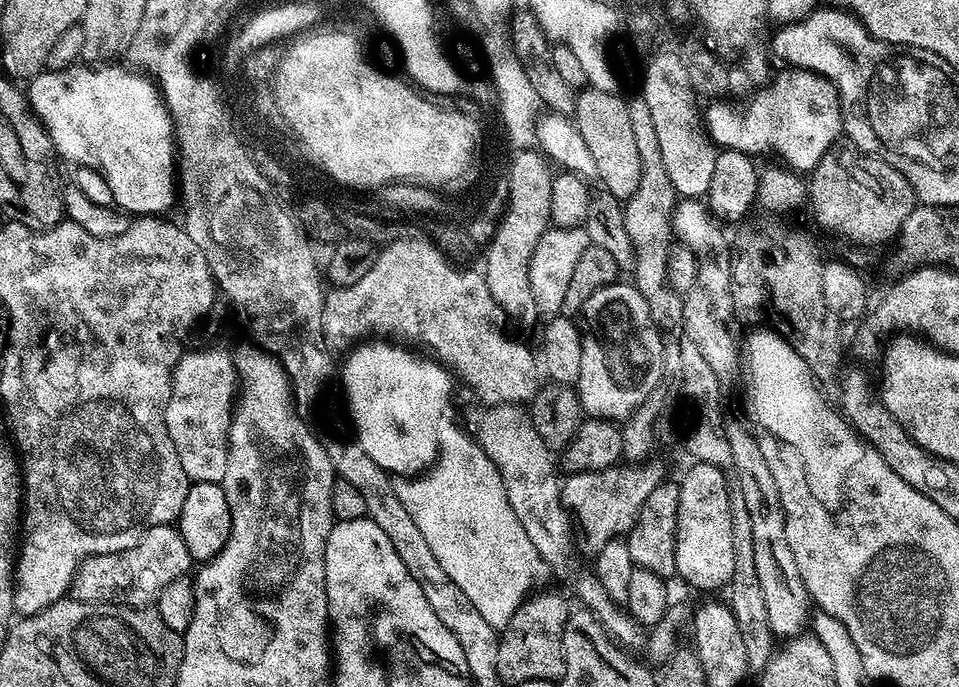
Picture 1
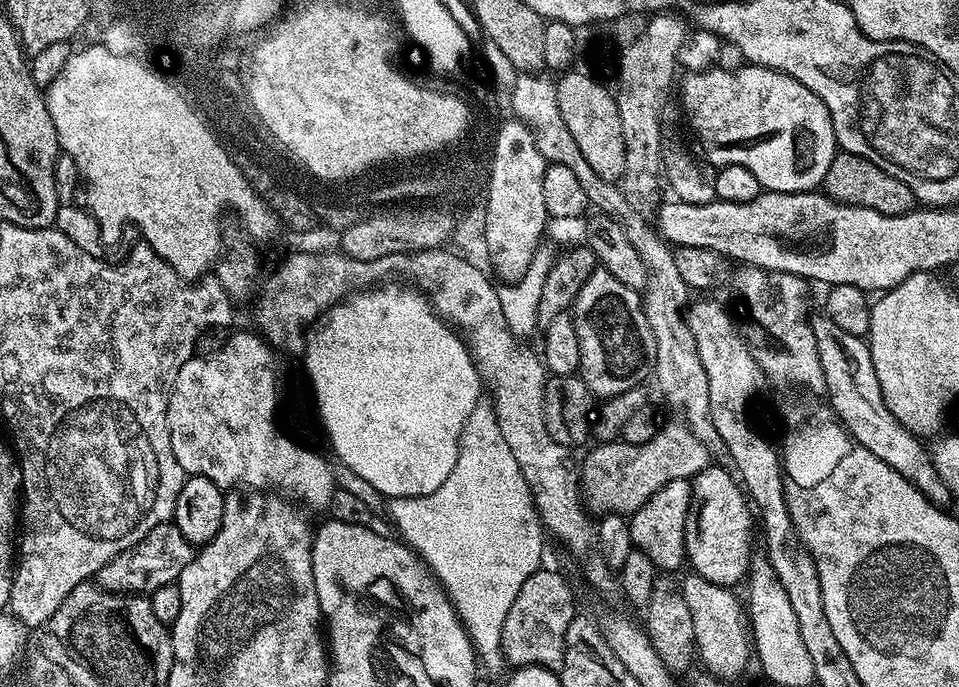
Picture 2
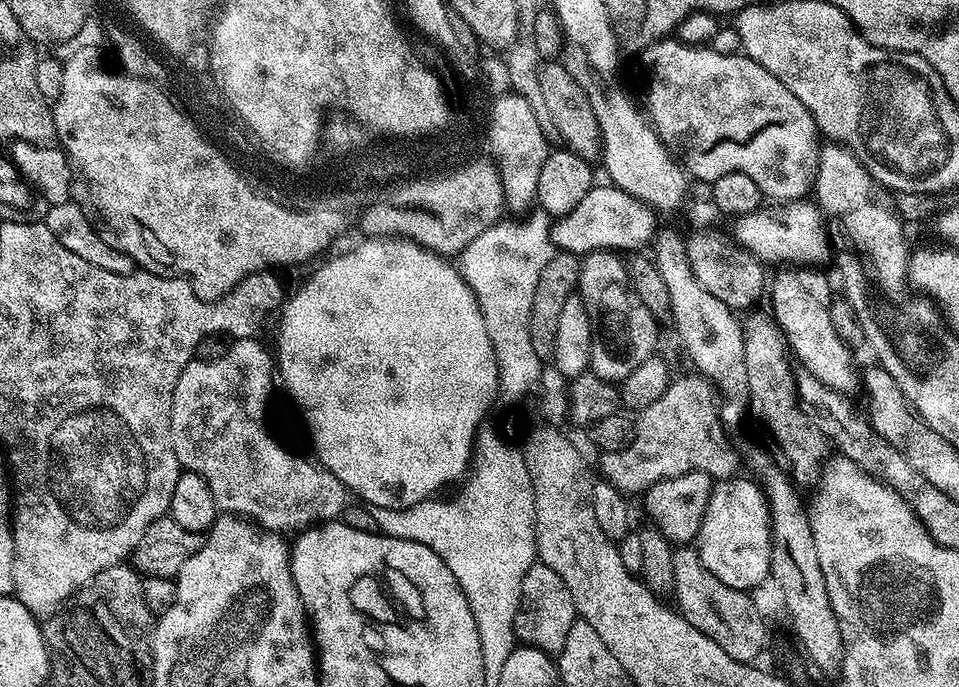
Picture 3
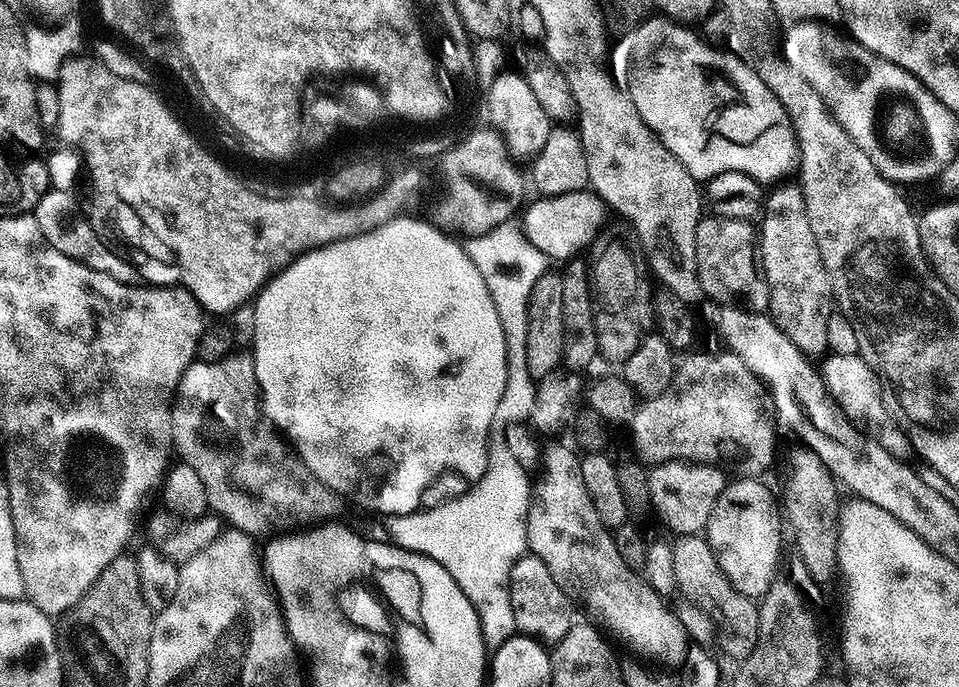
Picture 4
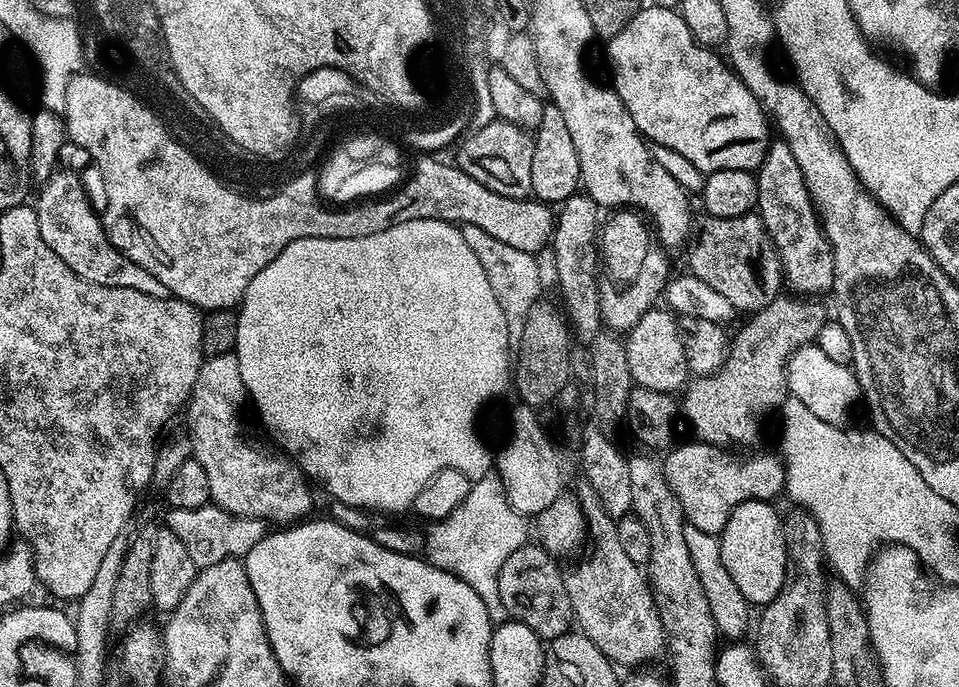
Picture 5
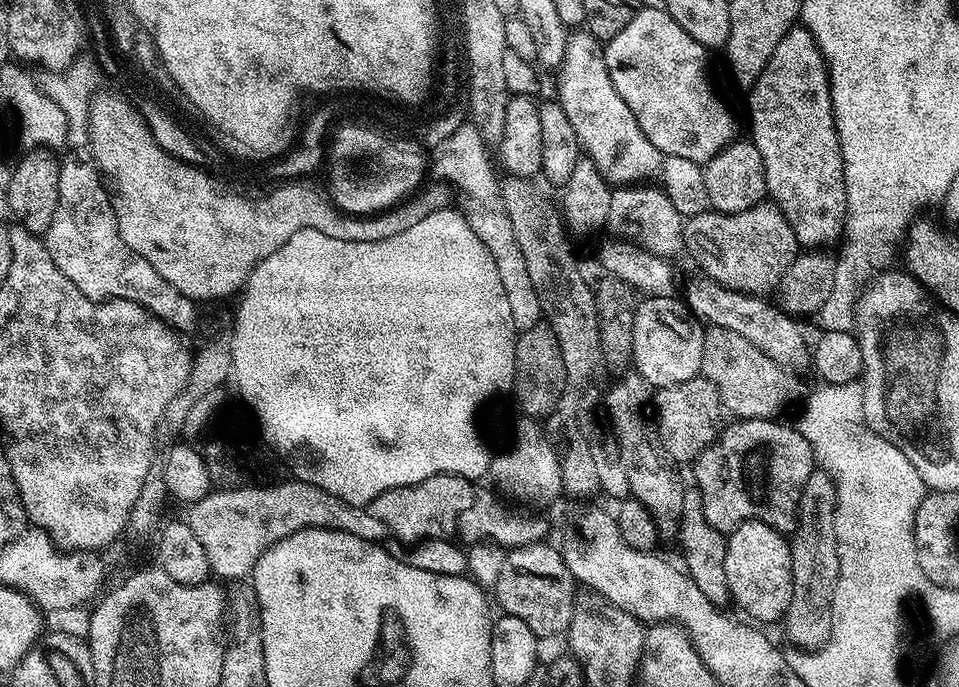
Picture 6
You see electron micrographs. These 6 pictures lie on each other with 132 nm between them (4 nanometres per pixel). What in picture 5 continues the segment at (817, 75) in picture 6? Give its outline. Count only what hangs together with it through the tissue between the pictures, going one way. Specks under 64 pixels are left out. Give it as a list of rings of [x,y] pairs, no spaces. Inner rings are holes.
[[[783,142],[769,143],[768,153],[760,163],[755,178],[758,186],[758,215],[768,230],[772,247],[780,254],[780,267],[787,287],[789,284],[793,293],[808,298],[815,297],[812,296],[815,292],[827,293],[834,282],[832,247],[828,244],[820,218],[816,215],[816,205],[812,203],[812,195],[808,193],[802,170],[790,146]]]

